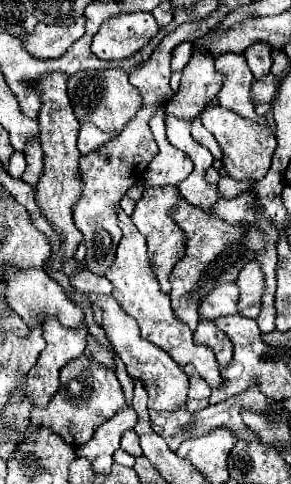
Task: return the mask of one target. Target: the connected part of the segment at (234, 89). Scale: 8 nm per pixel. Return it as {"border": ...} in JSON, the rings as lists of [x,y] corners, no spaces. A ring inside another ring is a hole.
{"border":[[[226,52],[218,56],[216,70],[224,76],[224,86],[218,92],[218,104],[228,110],[234,110],[244,118],[252,118],[258,124],[266,124],[264,116],[256,116],[254,112],[254,104],[250,98],[250,82],[254,76],[246,64],[244,54]]]}

